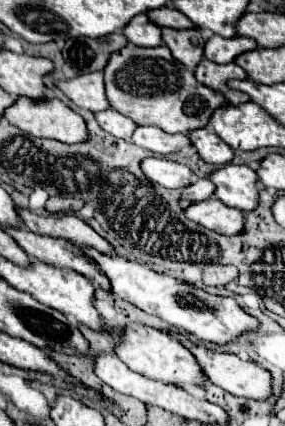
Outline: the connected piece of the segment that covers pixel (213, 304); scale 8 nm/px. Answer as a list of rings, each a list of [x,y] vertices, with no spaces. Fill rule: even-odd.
[[[80,245],[80,249],[84,251],[84,255],[88,255],[90,259],[94,259],[100,265],[102,273],[110,279],[112,293],[116,297],[140,307],[142,311],[146,311],[150,315],[160,317],[162,321],[176,327],[178,331],[188,331],[190,335],[194,335],[200,341],[226,345],[234,337],[244,335],[244,333],[248,333],[248,329],[254,329],[258,325],[258,321],[254,317],[250,317],[248,313],[244,313],[230,297],[210,295],[198,287],[192,287],[170,275],[158,273],[136,261],[128,261],[126,257],[120,257],[120,255],[106,255],[92,247],[82,247],[82,245]]]

